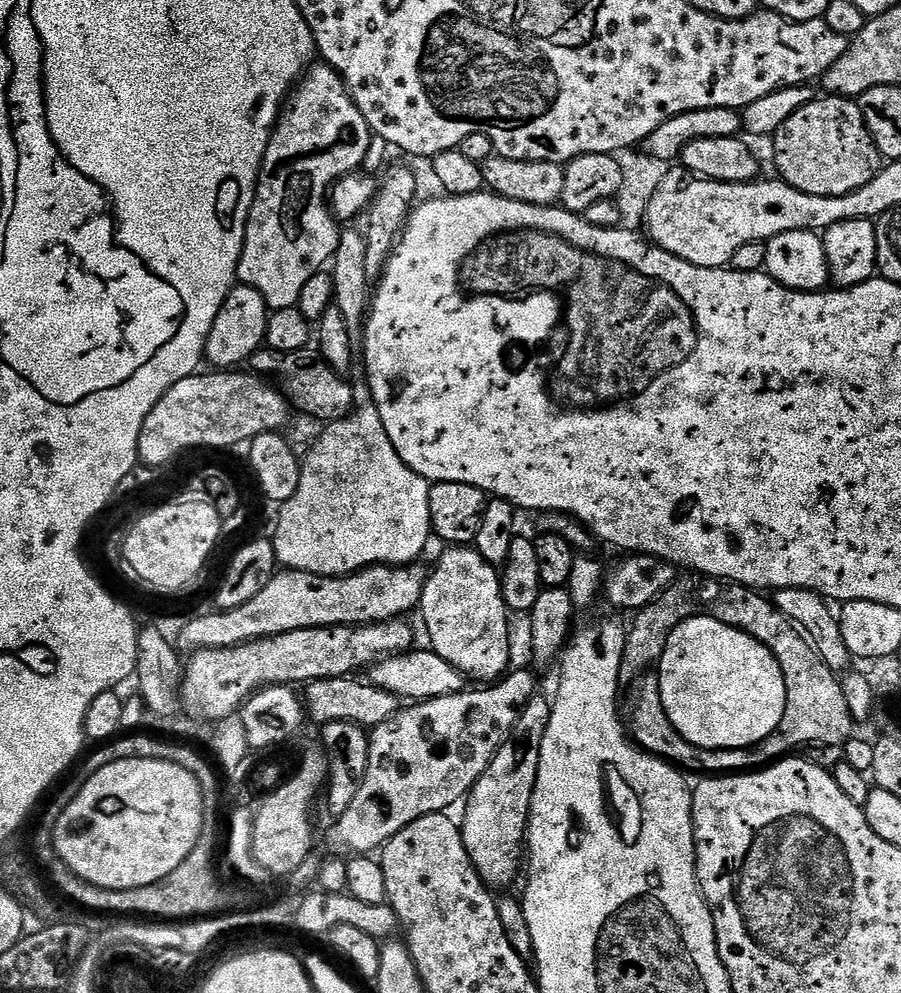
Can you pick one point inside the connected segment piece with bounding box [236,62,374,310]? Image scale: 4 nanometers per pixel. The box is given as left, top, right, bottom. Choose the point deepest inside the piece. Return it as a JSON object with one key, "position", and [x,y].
{"position":[321,136]}

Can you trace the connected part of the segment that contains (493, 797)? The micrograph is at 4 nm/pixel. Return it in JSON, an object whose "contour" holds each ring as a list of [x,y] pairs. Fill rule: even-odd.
{"contour":[[[543,694],[533,696],[532,701],[520,711],[520,717],[514,722],[514,730],[510,730],[506,742],[496,751],[490,766],[486,766],[482,778],[478,778],[463,805],[464,845],[476,867],[476,873],[489,889],[504,888],[519,872],[521,875],[528,811],[538,778],[542,738],[546,734],[551,713],[549,697]]]}

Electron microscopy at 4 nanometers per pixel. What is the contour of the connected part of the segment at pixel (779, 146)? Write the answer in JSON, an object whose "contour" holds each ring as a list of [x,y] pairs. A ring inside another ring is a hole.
{"contour":[[[825,95],[811,100],[802,110],[790,114],[782,126],[771,137],[772,152],[776,155],[776,168],[779,179],[784,183],[802,190],[806,194],[819,196],[845,196],[870,182],[882,167],[880,151],[874,146],[868,127],[860,113],[859,103],[855,99],[843,96]]]}

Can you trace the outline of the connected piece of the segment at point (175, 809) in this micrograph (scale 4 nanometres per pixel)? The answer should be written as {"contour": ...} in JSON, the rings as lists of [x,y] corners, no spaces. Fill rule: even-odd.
{"contour":[[[152,756],[150,758],[126,758],[118,762],[110,762],[110,766],[102,766],[102,770],[98,770],[94,774],[94,778],[87,780],[76,791],[76,797],[69,804],[63,805],[61,812],[64,813],[57,818],[56,824],[54,823],[54,852],[59,860],[85,884],[92,884],[95,888],[105,888],[106,890],[134,890],[138,886],[150,886],[150,882],[158,882],[162,878],[166,878],[166,874],[178,870],[178,866],[182,866],[182,862],[186,862],[190,850],[194,850],[194,846],[202,834],[204,795],[196,776],[190,770],[186,770],[174,762],[155,760]]]}

